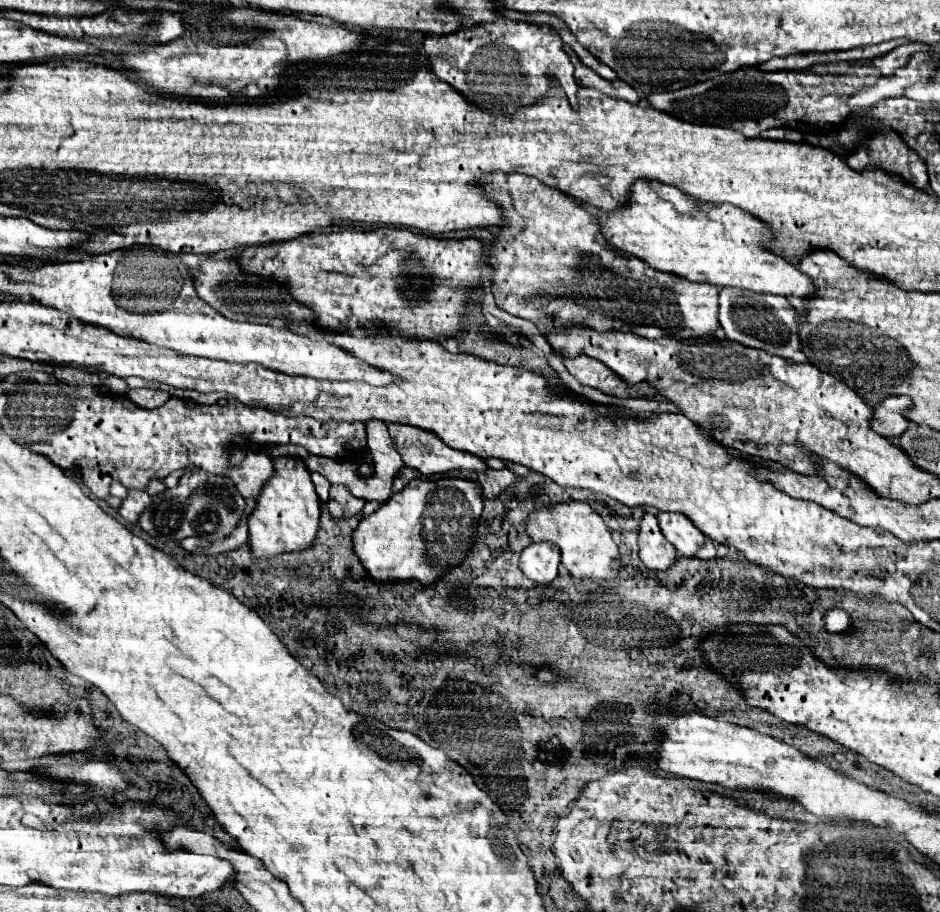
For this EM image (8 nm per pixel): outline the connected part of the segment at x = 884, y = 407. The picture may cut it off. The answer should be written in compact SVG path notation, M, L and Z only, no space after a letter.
M886 397L882 403L874 405L872 429L884 437L898 437L910 425L904 417L908 405L912 405L908 397Z

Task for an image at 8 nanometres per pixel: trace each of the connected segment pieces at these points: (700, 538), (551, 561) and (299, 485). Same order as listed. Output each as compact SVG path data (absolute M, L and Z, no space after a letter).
M656 513L658 525L664 533L664 537L676 547L676 551L684 557L694 557L696 551L704 545L706 537L684 517L682 513Z
M530 543L520 553L522 573L538 585L548 585L558 575L560 551L554 543Z
M278 457L272 463L276 473L262 487L256 507L248 517L250 545L254 557L270 557L286 551L304 551L312 545L318 533L320 499L314 491L314 483L304 461L298 457Z

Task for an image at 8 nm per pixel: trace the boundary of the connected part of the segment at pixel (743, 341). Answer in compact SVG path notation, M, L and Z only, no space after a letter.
M720 289L718 321L730 341L746 347L764 349L768 353L790 359L798 349L798 313L786 297L780 295L756 295L744 289Z

